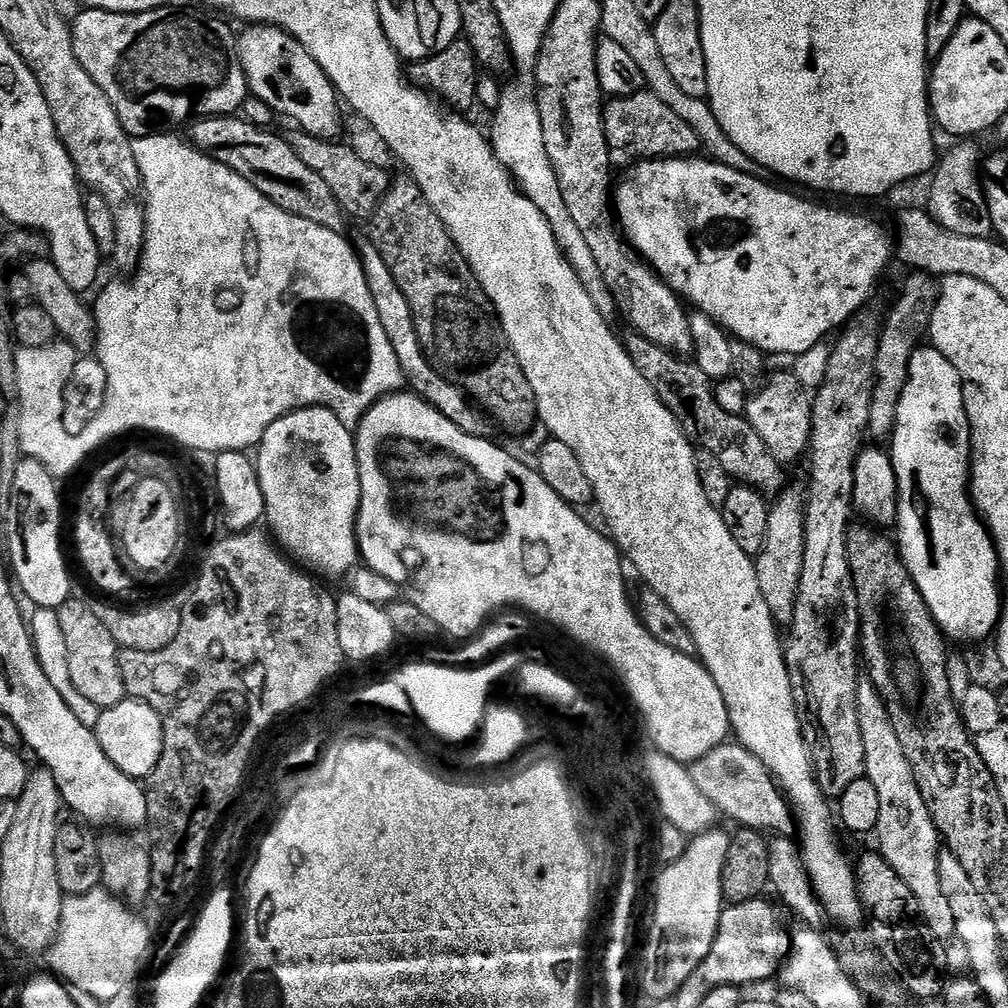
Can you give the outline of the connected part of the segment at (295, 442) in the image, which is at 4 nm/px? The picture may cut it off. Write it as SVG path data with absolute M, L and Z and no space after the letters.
M298 408L278 418L266 430L254 463L264 495L264 516L272 527L275 543L305 569L321 572L316 573L321 577L347 577L358 564L356 515L360 509L360 475L353 429L346 427L328 408Z

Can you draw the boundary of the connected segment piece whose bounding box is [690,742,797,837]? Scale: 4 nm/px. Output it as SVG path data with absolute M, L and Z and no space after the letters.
M739 742L719 744L710 754L692 761L690 771L694 784L706 798L710 798L721 817L729 816L740 828L753 828L756 832L791 837L797 831L796 818L780 785L766 770L764 763Z

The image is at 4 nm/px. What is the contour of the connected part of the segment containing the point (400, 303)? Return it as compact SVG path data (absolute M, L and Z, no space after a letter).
M364 242L364 245L359 246L358 254L358 259L363 266L363 273L366 274L367 286L374 299L374 306L377 307L378 318L381 319L386 338L389 339L390 346L394 349L399 368L403 372L405 385L421 400L426 401L444 417L449 418L450 422L454 422L464 433L491 439L494 436L494 430L496 431L495 423L489 417L478 413L461 389L438 374L425 357L421 344L418 342L417 331L414 329L410 304L407 302L406 296L402 294L402 290L399 289L386 262L383 261L382 254L371 242Z

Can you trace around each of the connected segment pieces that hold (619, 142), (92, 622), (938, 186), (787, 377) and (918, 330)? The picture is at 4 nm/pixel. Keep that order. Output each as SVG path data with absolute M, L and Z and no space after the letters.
M650 91L635 92L634 95L615 97L604 107L603 132L606 134L608 147L615 153L622 152L634 160L681 159L688 158L701 151L700 139L678 114L674 113L666 102Z
M70 598L57 611L58 622L62 626L62 635L66 637L66 655L70 657L70 682L74 682L74 690L82 694L82 698L87 698L89 702L94 702L94 706L106 709L110 706L118 706L126 698L126 689L122 670L120 669L121 649L116 643L116 637L110 634L107 624L97 618L92 613L92 604Z
M964 138L956 144L948 153L939 157L938 163L931 173L932 185L928 188L927 211L946 230L954 234L966 234L970 238L991 237L994 229L988 203L984 197L982 180L982 155L977 141L972 138Z
M774 371L767 377L765 386L747 401L746 418L754 430L758 430L758 438L766 442L766 450L774 454L774 458L781 464L791 465L791 460L796 460L800 455L809 451L812 442L812 400L803 384L800 382L799 375L795 371L776 372Z
M916 272L904 284L896 305L888 312L884 320L884 329L879 329L880 345L876 359L876 388L872 391L870 410L870 434L876 438L887 439L896 424L898 398L904 389L904 380L910 370L910 358L914 350L921 347L932 320L936 299L940 297L937 281L926 272Z

